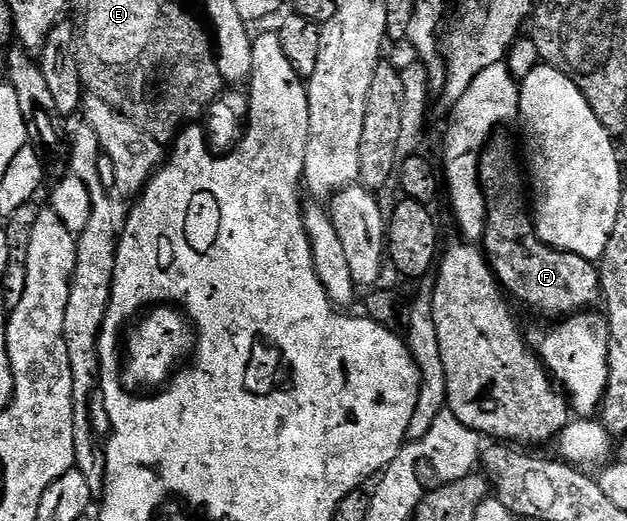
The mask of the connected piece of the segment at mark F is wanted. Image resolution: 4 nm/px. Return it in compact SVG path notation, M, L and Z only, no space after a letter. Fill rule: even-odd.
M498 136L487 141L479 158L479 185L483 187L487 224L481 248L487 263L495 271L495 279L508 297L516 296L521 303L528 304L543 316L566 318L576 312L594 309L595 303L598 305L601 300L596 261L581 258L581 254L550 248L541 242L533 231L520 153L519 156L515 153L515 144L509 137Z

